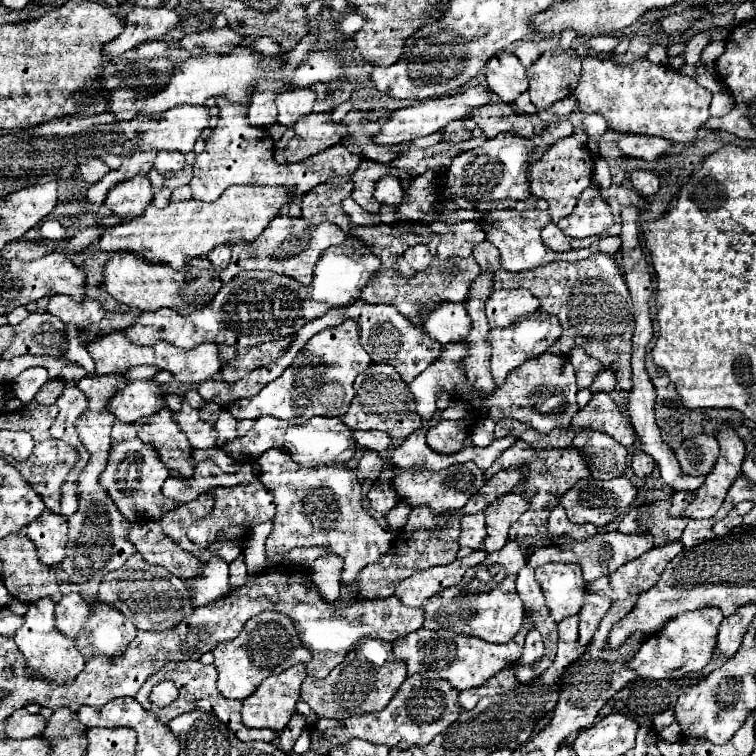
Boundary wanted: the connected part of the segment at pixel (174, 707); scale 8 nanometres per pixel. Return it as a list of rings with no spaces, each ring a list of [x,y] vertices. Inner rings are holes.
[[[186,660],[186,662],[174,662],[174,664],[166,664],[162,666],[154,676],[150,676],[150,680],[144,682],[142,690],[134,696],[146,710],[154,712],[162,724],[168,724],[172,718],[184,714],[184,712],[190,712],[190,710],[206,710],[206,712],[214,712],[242,742],[250,742],[250,740],[262,740],[262,742],[272,742],[276,738],[276,732],[272,730],[250,730],[242,724],[240,720],[240,708],[242,708],[242,702],[240,700],[228,700],[224,698],[218,690],[216,690],[216,680],[218,680],[218,670],[214,666],[204,666],[202,662],[196,662],[196,660]],[[162,680],[170,680],[178,686],[180,690],[180,696],[166,708],[158,708],[154,706],[150,700],[148,700],[148,694],[152,690],[154,684],[162,682]]]

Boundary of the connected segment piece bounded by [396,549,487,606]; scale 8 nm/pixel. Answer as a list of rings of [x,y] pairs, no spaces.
[[[476,550],[464,558],[457,558],[452,564],[446,566],[434,566],[422,572],[416,572],[414,576],[400,582],[396,588],[396,596],[406,606],[422,606],[430,596],[436,592],[442,592],[444,588],[450,588],[458,584],[468,568],[481,564],[487,556],[482,550]]]

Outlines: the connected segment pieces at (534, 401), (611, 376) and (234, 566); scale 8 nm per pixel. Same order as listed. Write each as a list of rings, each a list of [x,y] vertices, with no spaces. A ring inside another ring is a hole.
[[[542,354],[534,360],[526,360],[526,364],[510,370],[510,376],[502,386],[494,390],[490,398],[484,400],[482,416],[498,422],[500,418],[514,418],[530,424],[540,434],[548,434],[556,426],[568,428],[572,416],[578,412],[576,404],[576,376],[570,360],[566,356]]]
[[[602,368],[602,372],[598,372],[598,376],[594,376],[594,384],[590,384],[590,390],[592,390],[592,394],[616,390],[616,374],[610,368]]]
[[[240,554],[234,562],[230,562],[230,592],[234,592],[236,588],[242,588],[248,582],[248,578],[250,574],[244,564],[244,554]]]

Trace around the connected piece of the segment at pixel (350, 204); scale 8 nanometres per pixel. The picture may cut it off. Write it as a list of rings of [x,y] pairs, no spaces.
[[[346,198],[344,202],[342,202],[342,206],[344,206],[344,212],[352,218],[352,222],[350,222],[350,226],[376,226],[379,224],[384,224],[381,222],[380,214],[371,214],[366,212],[362,206],[358,206],[352,198]]]

